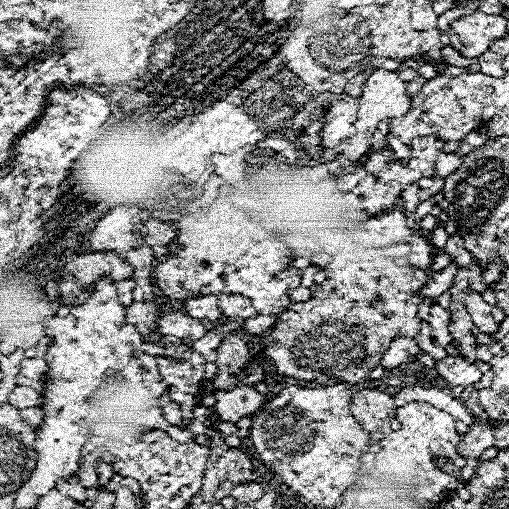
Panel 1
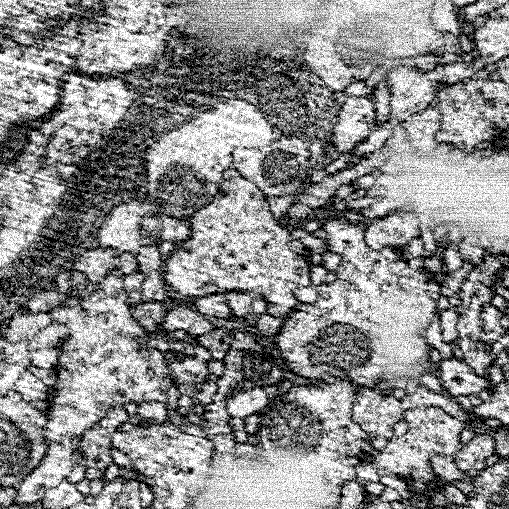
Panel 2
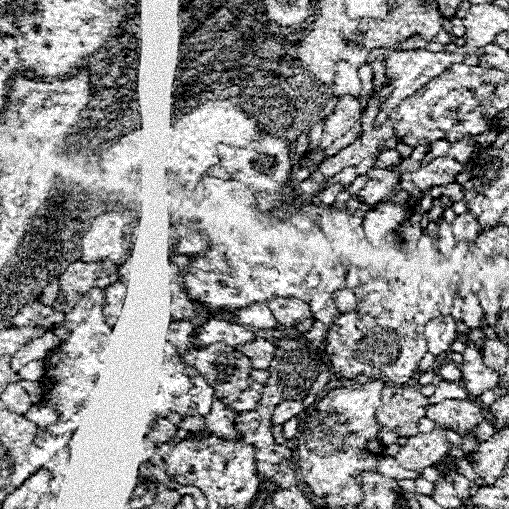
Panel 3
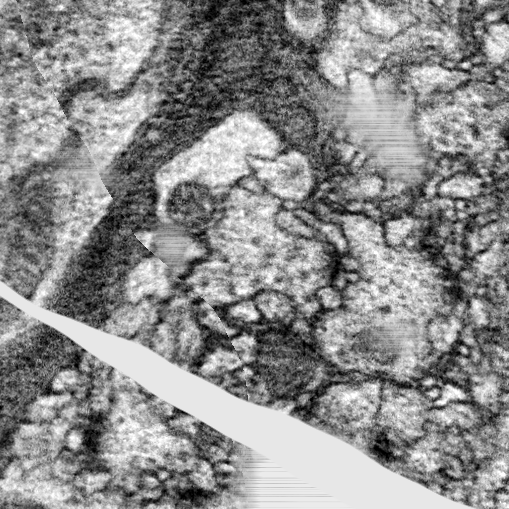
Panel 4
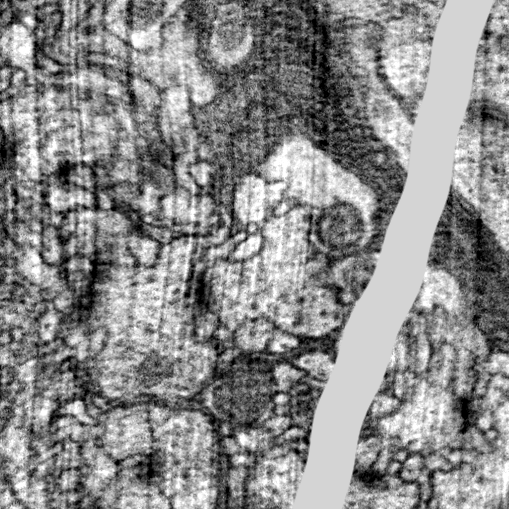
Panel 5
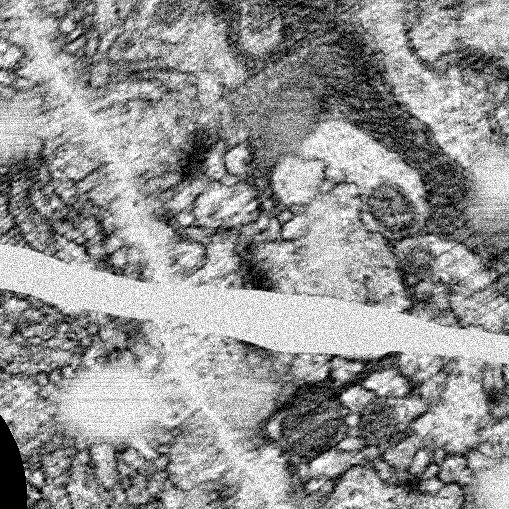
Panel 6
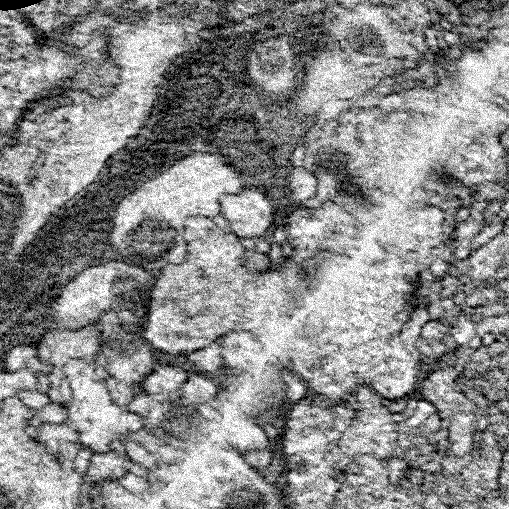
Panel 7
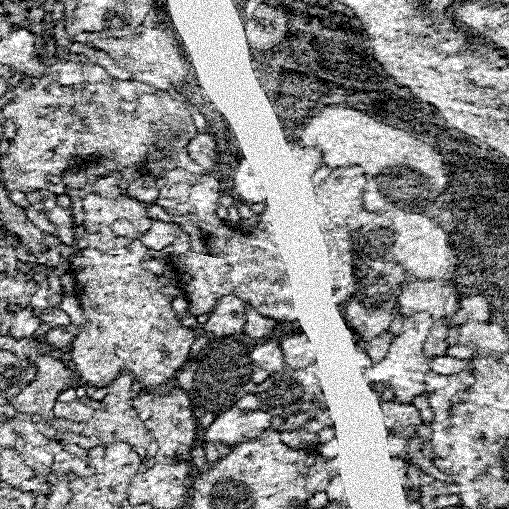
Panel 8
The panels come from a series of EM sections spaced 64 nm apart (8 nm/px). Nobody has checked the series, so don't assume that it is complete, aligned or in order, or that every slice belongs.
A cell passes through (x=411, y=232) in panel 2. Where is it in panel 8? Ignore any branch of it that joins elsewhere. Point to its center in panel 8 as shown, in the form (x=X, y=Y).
(x=161, y=236)

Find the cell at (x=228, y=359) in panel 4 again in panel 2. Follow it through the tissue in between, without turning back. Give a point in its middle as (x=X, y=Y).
(x=181, y=319)

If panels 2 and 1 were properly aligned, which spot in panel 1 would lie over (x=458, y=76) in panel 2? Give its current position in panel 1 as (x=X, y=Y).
(x=441, y=72)

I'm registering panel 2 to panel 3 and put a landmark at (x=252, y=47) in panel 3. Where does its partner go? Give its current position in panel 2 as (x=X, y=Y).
(x=266, y=48)

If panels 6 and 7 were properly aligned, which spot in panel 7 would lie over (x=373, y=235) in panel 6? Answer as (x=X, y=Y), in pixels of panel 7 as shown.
(x=174, y=266)

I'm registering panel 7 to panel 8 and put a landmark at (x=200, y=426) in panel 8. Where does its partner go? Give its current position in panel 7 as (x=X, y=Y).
(x=276, y=435)

